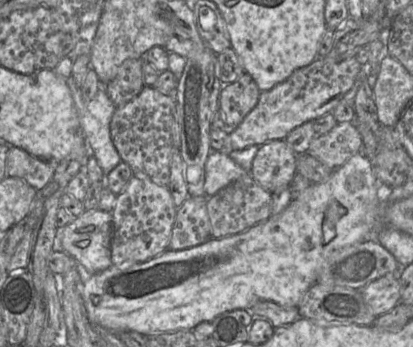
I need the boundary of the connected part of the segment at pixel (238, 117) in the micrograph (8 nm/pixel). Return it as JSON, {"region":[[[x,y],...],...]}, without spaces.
{"region":[[[246,72],[234,82],[223,85],[219,104],[230,129],[236,128],[256,106],[260,93],[256,82]]]}

